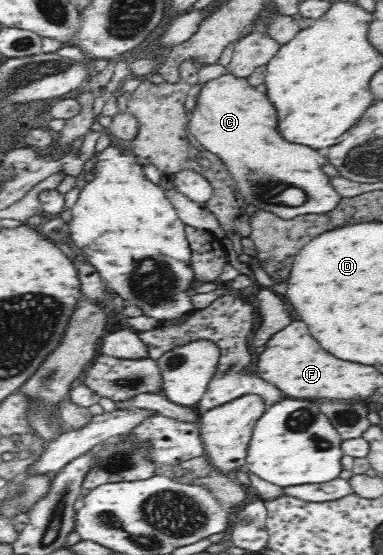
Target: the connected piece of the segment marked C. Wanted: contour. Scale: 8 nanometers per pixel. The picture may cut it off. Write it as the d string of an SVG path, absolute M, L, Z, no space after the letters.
M226 72L204 82L189 120L189 128L195 144L222 159L243 199L258 210L292 219L304 214L328 213L342 199L322 171L322 166L328 164L323 151L318 151L318 155L308 147L294 147L286 143L278 132L275 107L267 94L256 90L247 78Z

